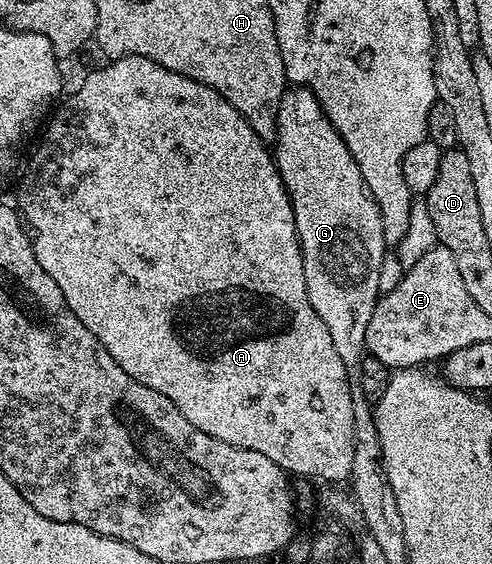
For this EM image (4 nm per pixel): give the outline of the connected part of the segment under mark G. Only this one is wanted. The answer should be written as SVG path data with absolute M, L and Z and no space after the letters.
M292 86L281 97L275 114L273 158L279 176L287 187L287 196L291 199L299 248L303 250L309 305L313 305L325 329L329 329L337 357L341 357L348 369L357 369L367 354L365 329L369 329L369 317L373 317L373 309L379 302L379 270L383 267L383 254L389 251L388 244L383 241L383 217L379 214L379 204L371 198L367 183L361 177L361 169L357 161L353 161L353 153L349 153L347 143L325 117L313 93L305 87Z

